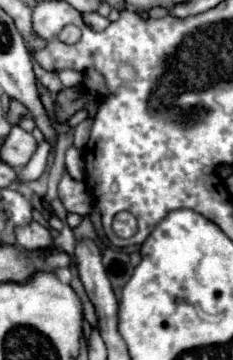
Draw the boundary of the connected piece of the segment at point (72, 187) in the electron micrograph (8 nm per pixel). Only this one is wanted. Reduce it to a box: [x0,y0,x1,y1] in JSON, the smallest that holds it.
[58,172,92,216]

